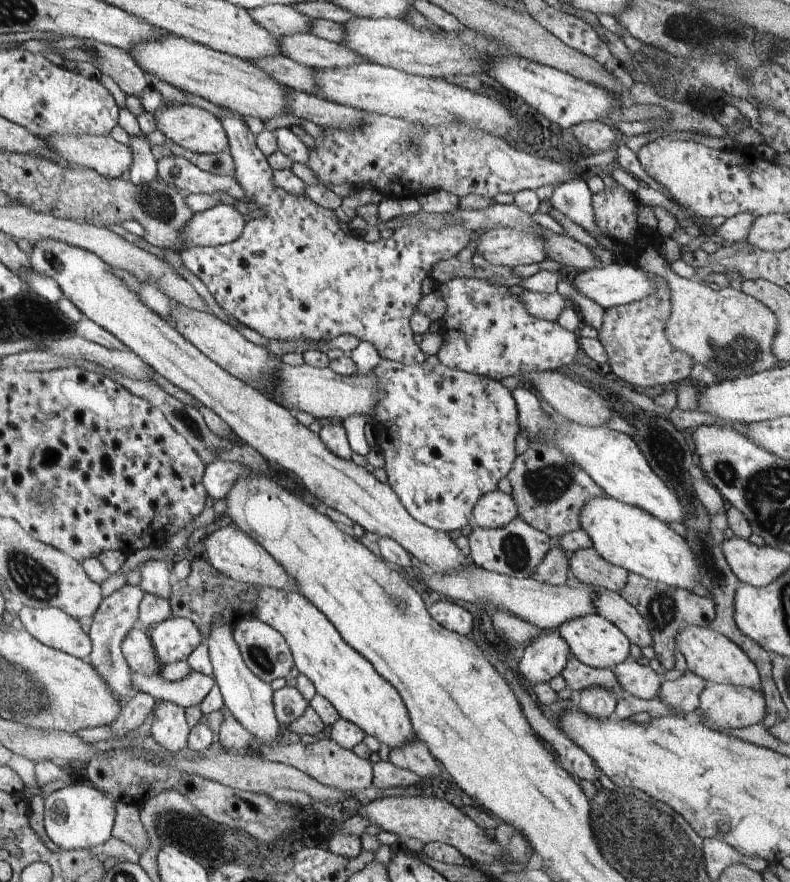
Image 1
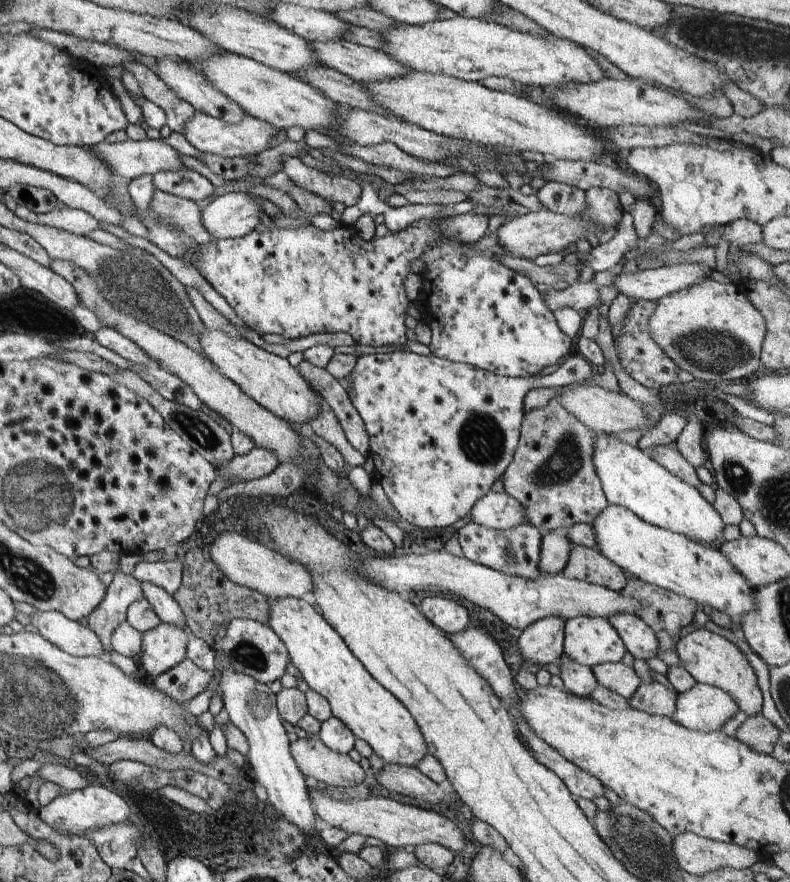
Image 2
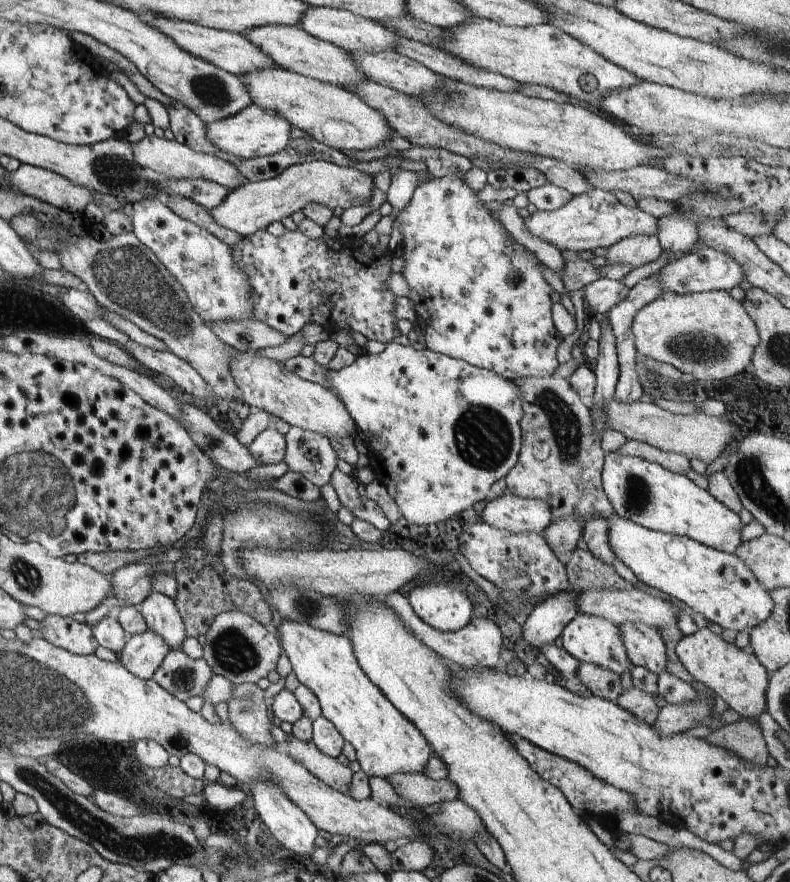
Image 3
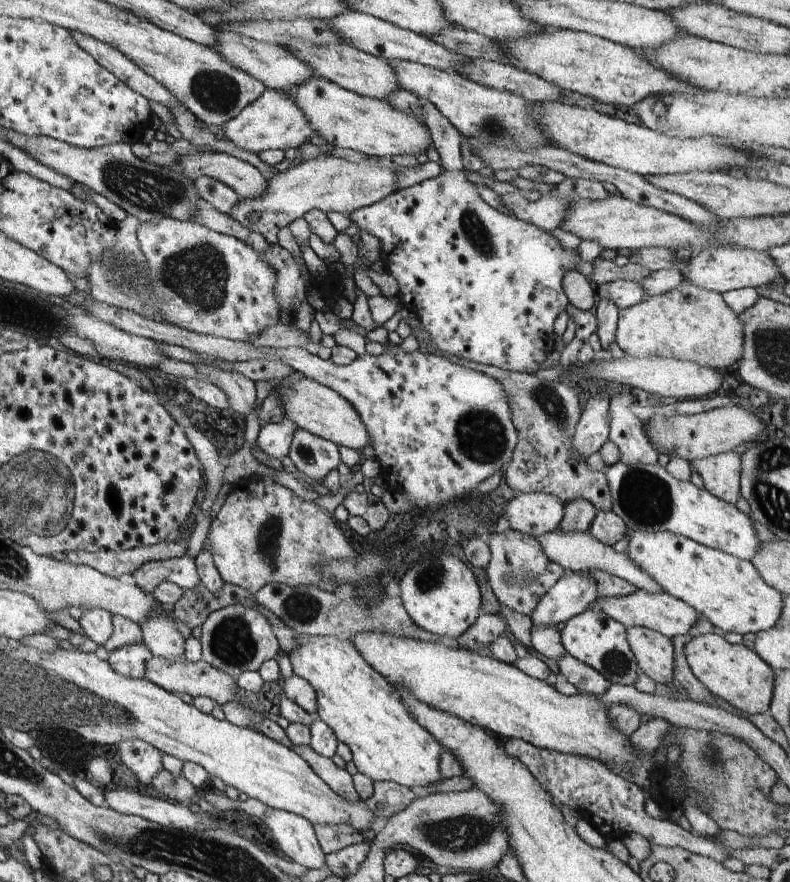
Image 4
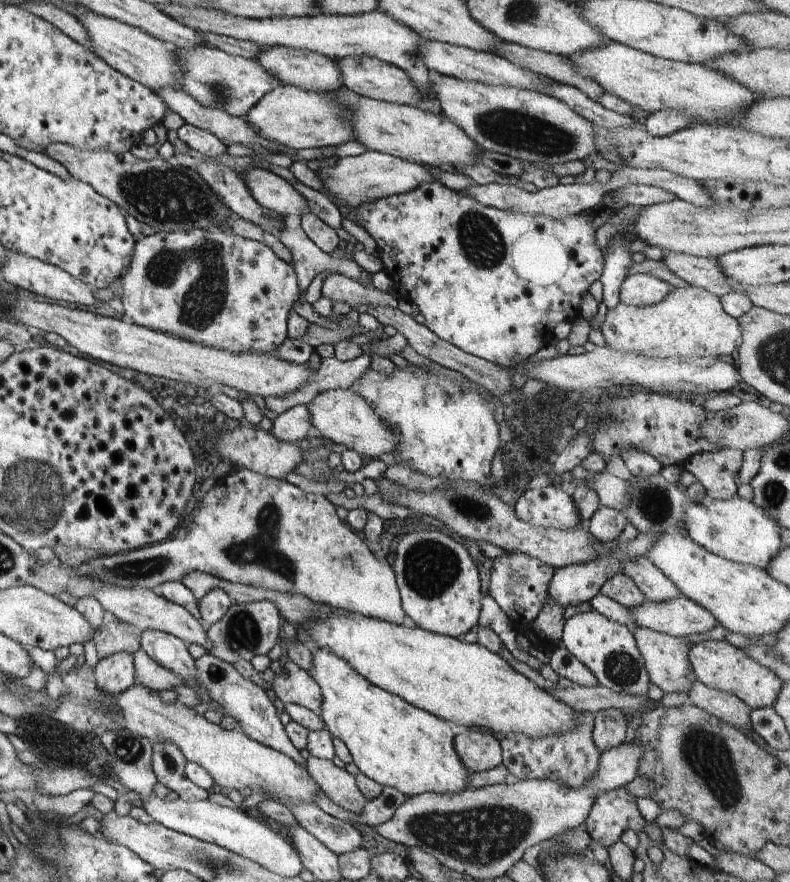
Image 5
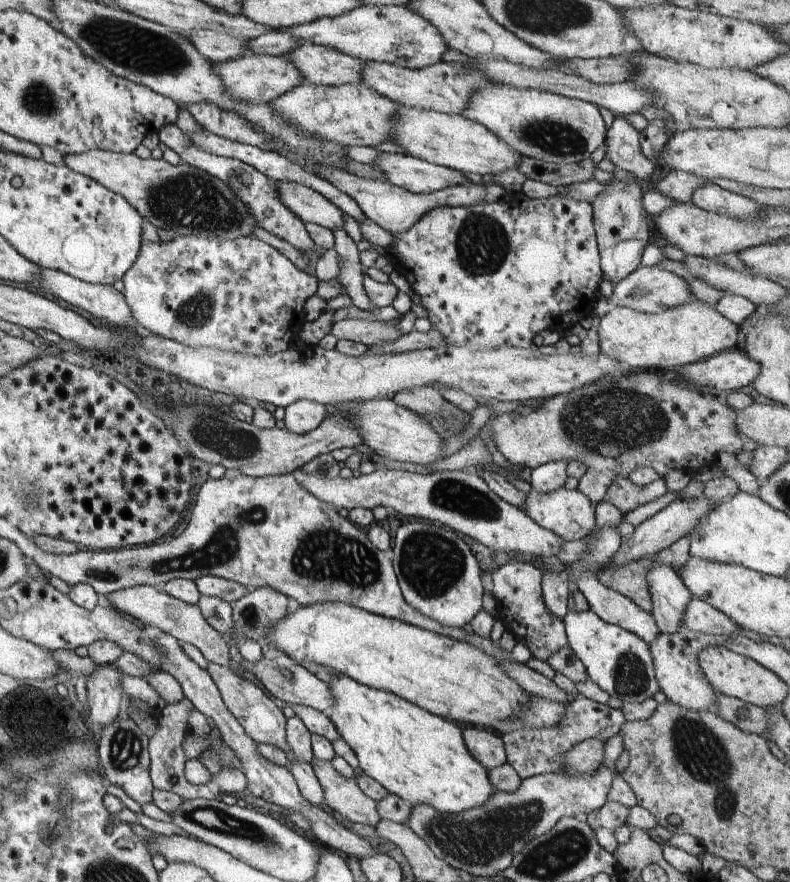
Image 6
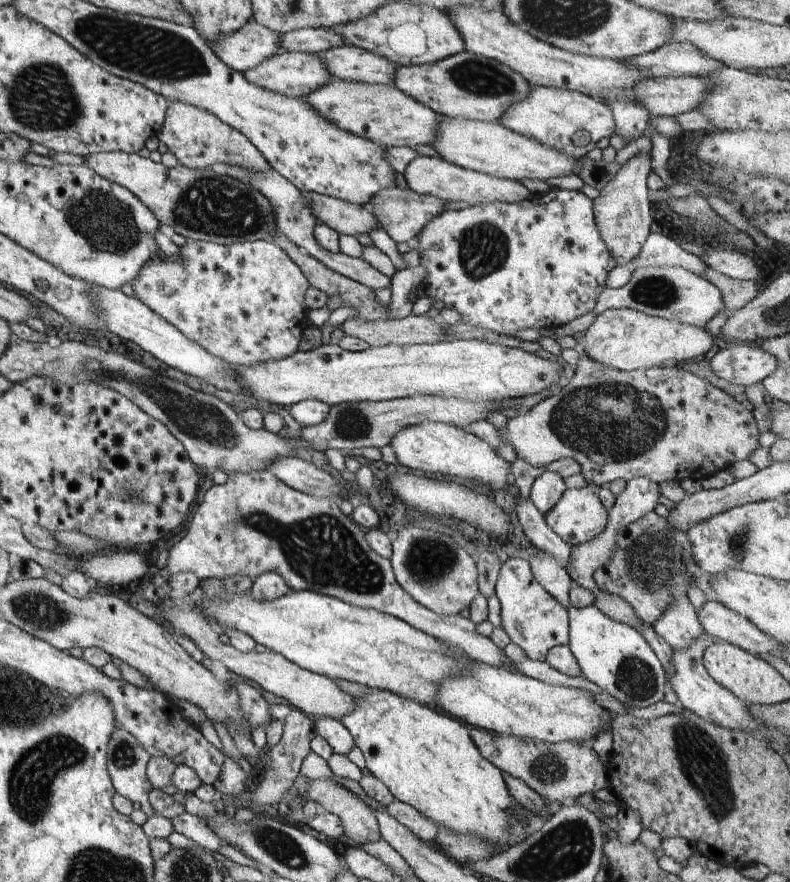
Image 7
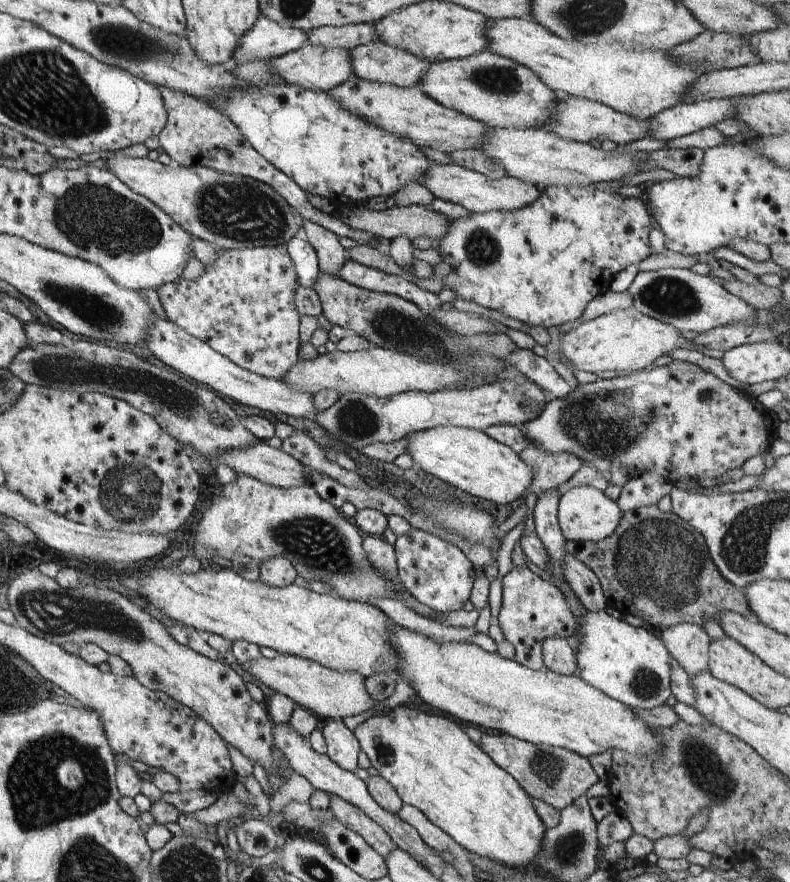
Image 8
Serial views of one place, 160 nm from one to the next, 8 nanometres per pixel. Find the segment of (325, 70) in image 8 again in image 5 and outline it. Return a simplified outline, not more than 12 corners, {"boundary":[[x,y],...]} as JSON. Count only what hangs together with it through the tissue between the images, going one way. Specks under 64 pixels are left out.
{"boundary":[[176,48],[179,88],[245,117],[282,86],[255,59]]}

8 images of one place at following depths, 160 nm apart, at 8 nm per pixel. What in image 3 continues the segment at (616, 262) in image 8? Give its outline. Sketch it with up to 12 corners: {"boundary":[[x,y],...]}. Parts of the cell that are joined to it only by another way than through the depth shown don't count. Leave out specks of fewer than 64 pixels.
{"boundary":[[456,172],[396,215],[431,351],[515,381],[562,337],[537,258]]}

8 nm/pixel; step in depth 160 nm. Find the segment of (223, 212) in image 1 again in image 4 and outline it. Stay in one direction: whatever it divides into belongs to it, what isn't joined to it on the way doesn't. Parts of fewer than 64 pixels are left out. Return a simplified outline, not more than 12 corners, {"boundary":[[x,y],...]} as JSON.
{"boundary":[[334,156],[271,176],[229,216],[278,244],[310,210],[354,210],[399,190],[394,164]]}

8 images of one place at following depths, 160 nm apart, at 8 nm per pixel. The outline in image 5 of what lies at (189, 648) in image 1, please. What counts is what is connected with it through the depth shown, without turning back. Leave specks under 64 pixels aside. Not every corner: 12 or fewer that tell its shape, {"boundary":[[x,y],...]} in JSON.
{"boundary":[[120,652],[100,659],[96,686],[116,696],[135,685],[132,656]]}

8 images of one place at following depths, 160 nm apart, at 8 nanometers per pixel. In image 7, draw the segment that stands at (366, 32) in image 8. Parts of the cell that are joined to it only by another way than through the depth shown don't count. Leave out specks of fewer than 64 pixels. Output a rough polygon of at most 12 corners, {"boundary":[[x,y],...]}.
{"boundary":[[325,27],[280,35],[287,52],[321,54],[344,44]]}

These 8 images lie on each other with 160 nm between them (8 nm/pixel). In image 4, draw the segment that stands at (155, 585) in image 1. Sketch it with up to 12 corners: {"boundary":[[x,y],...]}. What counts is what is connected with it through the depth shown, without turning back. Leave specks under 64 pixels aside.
{"boundary":[[166,612],[140,626],[153,657],[185,656],[185,639]]}

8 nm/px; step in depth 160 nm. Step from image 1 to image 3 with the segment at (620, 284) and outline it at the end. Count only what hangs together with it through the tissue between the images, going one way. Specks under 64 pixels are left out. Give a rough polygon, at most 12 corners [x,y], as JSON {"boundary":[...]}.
{"boundary":[[702,247],[656,274],[664,292],[730,291],[736,259]]}

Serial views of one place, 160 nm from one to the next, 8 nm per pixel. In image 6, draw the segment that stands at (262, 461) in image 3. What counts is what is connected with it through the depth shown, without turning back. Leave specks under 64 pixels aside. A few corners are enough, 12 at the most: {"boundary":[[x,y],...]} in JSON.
{"boundary":[[307,399],[285,410],[285,429],[295,434],[315,430],[326,406]]}

